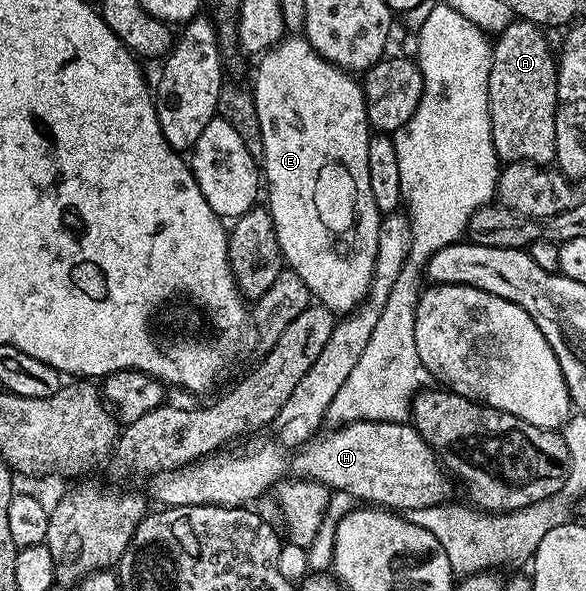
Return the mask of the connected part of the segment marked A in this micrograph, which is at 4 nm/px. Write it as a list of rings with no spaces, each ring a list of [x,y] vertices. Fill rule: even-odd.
[[[518,19],[511,21],[492,43],[488,113],[494,151],[506,163],[529,161],[550,165],[555,162],[558,65],[546,35],[537,23]]]

